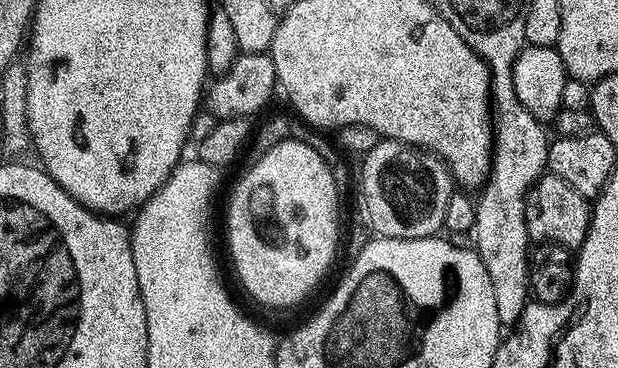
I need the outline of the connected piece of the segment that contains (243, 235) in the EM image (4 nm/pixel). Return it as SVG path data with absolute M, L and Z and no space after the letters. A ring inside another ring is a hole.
M285 138L276 148L264 152L253 163L255 166L239 180L234 186L234 191L230 194L230 207L226 210L226 238L230 241L230 258L234 261L234 270L238 273L238 278L242 281L242 286L258 302L263 302L266 306L294 306L297 302L302 302L318 286L318 281L330 270L330 265L334 262L334 253L340 250L340 238L338 242L338 198L340 192L336 188L336 180L328 168L328 164L316 152L316 148L308 148L308 144L297 142L295 138Z

